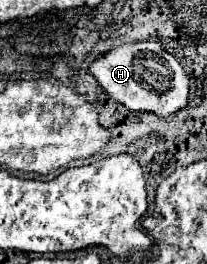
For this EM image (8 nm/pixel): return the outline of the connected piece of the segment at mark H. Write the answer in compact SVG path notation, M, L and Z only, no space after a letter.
M154 40L114 46L98 56L88 70L110 98L134 112L148 110L158 116L168 116L184 108L188 102L188 76L184 74L182 64Z

